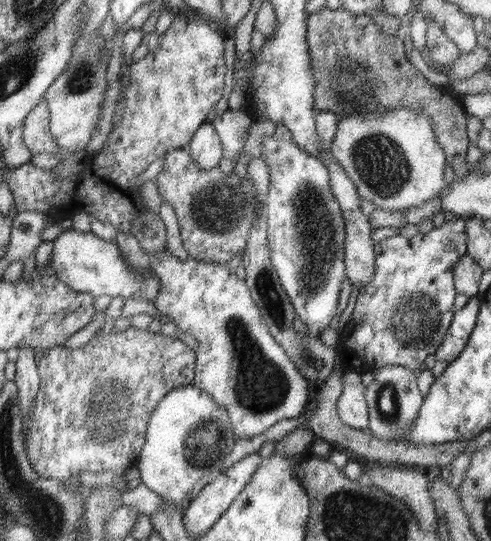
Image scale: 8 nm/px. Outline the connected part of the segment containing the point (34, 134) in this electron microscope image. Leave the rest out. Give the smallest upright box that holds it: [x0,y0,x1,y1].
[23,100,61,154]

